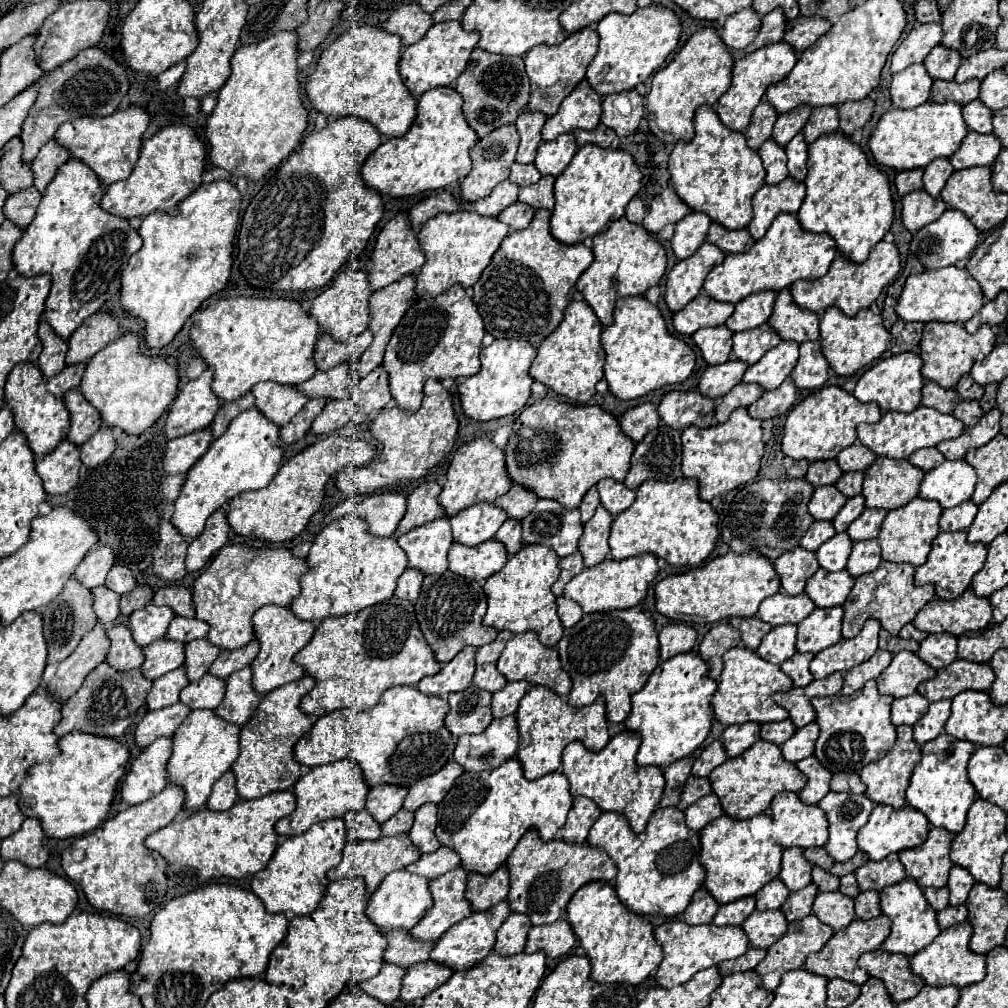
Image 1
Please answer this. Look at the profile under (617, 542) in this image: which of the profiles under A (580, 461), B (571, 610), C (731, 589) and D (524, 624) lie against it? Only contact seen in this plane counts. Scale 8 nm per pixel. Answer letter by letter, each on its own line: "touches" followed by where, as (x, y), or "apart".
A: apart
B: apart
C: touches (697, 565)
D: apart

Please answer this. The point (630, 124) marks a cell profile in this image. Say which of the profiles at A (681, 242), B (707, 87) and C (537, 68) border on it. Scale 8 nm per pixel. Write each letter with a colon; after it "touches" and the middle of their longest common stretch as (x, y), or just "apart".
A: apart
B: touches (645, 106)
C: apart

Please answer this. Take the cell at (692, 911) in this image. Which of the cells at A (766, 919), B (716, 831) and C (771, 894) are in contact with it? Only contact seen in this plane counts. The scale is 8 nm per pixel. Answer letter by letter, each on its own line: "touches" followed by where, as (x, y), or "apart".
A: apart
B: touches (711, 894)
C: apart

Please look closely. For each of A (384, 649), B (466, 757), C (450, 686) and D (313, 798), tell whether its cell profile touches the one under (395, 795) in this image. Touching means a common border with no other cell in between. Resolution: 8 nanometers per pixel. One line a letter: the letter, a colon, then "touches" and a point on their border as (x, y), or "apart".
A: apart
B: apart
C: apart
D: touches (366, 797)

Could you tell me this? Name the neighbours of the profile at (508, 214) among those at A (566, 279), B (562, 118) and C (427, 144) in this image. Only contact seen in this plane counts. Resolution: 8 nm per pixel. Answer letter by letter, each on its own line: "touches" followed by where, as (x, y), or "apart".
A: touches (528, 224)
B: apart
C: apart

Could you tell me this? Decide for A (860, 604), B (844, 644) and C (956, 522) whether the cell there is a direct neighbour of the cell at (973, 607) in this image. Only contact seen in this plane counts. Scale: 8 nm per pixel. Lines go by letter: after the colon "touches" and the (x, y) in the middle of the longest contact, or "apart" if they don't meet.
A: touches (922, 607)
B: apart
C: apart

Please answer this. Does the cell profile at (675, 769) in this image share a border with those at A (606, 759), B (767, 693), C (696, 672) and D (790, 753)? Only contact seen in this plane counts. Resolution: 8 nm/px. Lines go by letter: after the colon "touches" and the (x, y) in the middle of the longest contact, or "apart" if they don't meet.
A: touches (663, 788)
B: apart
C: touches (675, 761)
D: apart

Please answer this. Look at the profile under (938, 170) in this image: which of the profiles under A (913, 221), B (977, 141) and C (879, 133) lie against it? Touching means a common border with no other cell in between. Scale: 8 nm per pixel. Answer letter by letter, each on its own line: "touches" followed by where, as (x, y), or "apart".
A: touches (930, 193)
B: touches (951, 163)
C: touches (934, 159)

